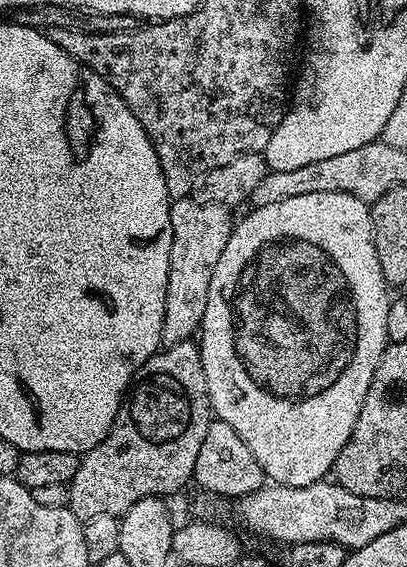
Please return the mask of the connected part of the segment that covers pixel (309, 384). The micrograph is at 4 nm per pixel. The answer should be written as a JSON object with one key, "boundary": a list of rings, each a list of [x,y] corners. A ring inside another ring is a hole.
{"boundary":[[[319,191],[319,195],[295,195],[295,199],[283,199],[279,203],[267,203],[267,207],[258,209],[250,208],[245,218],[238,220],[233,226],[231,239],[227,239],[227,247],[223,247],[223,255],[219,255],[219,263],[215,263],[215,271],[211,275],[211,287],[207,291],[207,311],[203,311],[203,319],[199,330],[199,344],[201,346],[201,358],[203,359],[203,375],[207,379],[207,391],[209,392],[209,404],[216,420],[227,423],[247,443],[247,448],[255,459],[259,459],[259,467],[263,467],[266,478],[274,485],[286,485],[287,487],[307,487],[311,483],[320,481],[330,476],[333,464],[337,461],[339,451],[351,439],[351,431],[359,419],[359,411],[363,411],[363,399],[367,399],[367,387],[371,387],[371,379],[379,367],[381,357],[385,354],[385,347],[389,336],[387,335],[387,311],[391,300],[390,290],[383,279],[383,271],[379,271],[379,255],[375,255],[375,243],[371,235],[371,219],[369,218],[369,205],[366,202],[355,199],[346,193],[335,191]]]}

